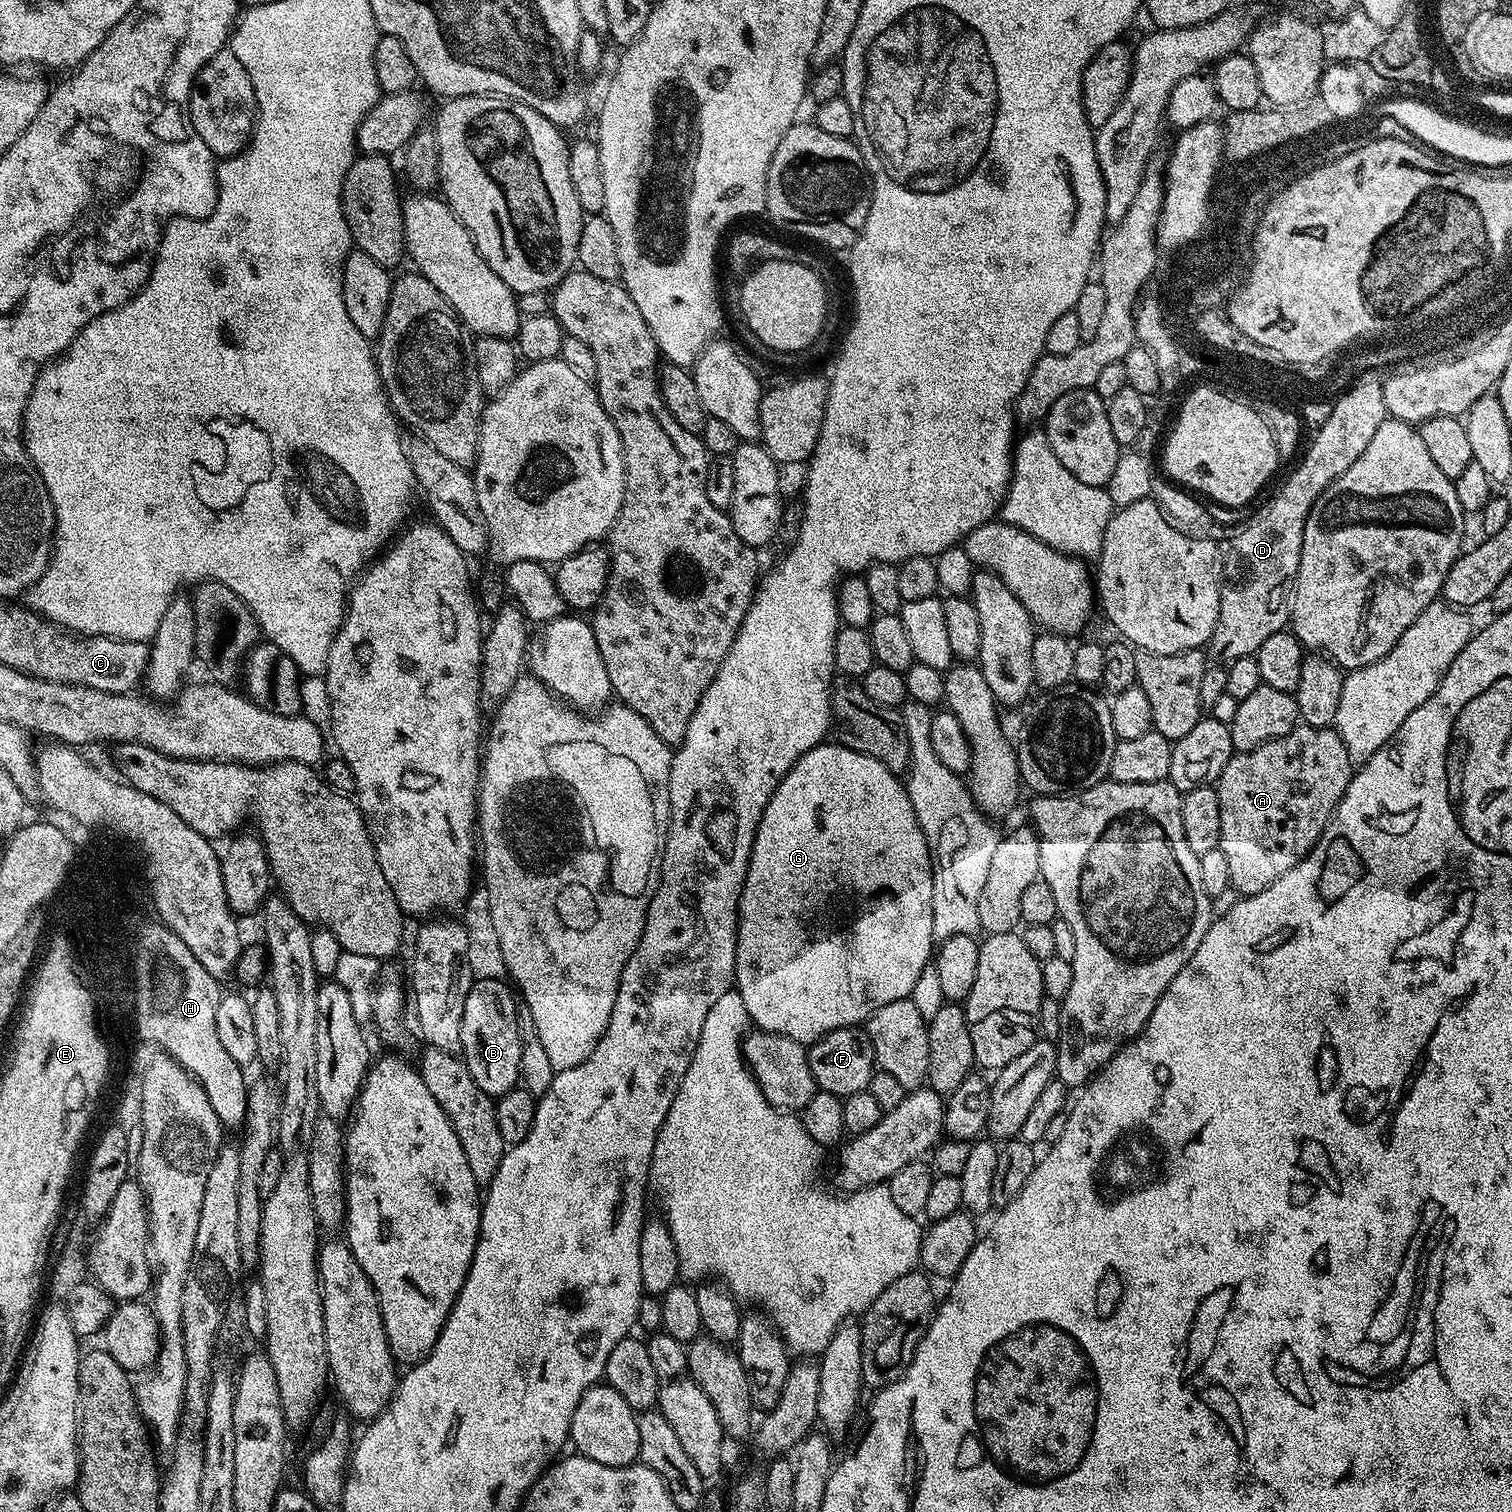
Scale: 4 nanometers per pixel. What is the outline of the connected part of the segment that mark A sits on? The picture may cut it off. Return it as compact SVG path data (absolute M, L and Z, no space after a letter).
M1301 723L1294 730L1290 730L1290 734L1286 734L1282 738L1274 738L1270 742L1258 746L1258 750L1253 752L1237 752L1230 758L1230 762L1226 762L1226 770L1222 770L1220 779L1214 785L1218 794L1218 806L1222 810L1222 834L1220 835L1219 848L1222 850L1222 854L1226 854L1226 863L1230 865L1232 888L1235 891L1240 891L1239 895L1241 897L1253 896L1262 890L1266 890L1274 881L1282 878L1282 874L1286 874L1286 870L1298 866L1298 862L1302 862L1302 858L1308 856L1313 846L1320 841L1320 836L1324 832L1328 821L1335 814L1336 808L1340 804L1340 799L1346 794L1348 783L1352 781L1353 775L1354 761L1350 758L1350 754L1346 750L1346 746L1336 732L1335 727L1312 728L1305 723Z

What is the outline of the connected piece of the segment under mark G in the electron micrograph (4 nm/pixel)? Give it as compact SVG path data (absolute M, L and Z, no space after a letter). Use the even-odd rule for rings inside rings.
M825 742L802 754L796 765L782 778L778 790L774 790L762 814L748 863L746 882L740 895L734 988L742 994L749 1021L757 1029L782 1034L808 1046L823 1038L827 1032L863 1025L874 1013L882 1010L882 1006L890 1006L890 1002L909 999L914 990L914 982L918 982L934 956L933 871L934 856L930 851L927 835L920 829L914 806L910 806L907 787L897 773L882 766L882 762L866 754L858 754L839 742Z

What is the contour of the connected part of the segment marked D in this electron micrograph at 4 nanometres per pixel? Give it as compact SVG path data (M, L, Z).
M1364 374L1353 388L1348 388L1336 400L1336 405L1331 405L1330 411L1325 415L1320 428L1316 429L1311 437L1312 444L1307 445L1308 455L1295 465L1293 472L1289 474L1288 481L1280 488L1280 493L1273 500L1268 500L1248 521L1244 529L1233 538L1222 552L1222 583L1220 586L1220 613L1216 629L1210 641L1213 661L1231 662L1238 658L1255 656L1258 646L1270 638L1270 634L1278 634L1285 631L1290 620L1289 596L1296 583L1298 566L1302 558L1302 534L1306 526L1306 518L1318 502L1318 498L1366 450L1370 438L1374 438L1378 426L1388 416L1386 410L1386 398L1384 397L1384 381L1379 375Z

